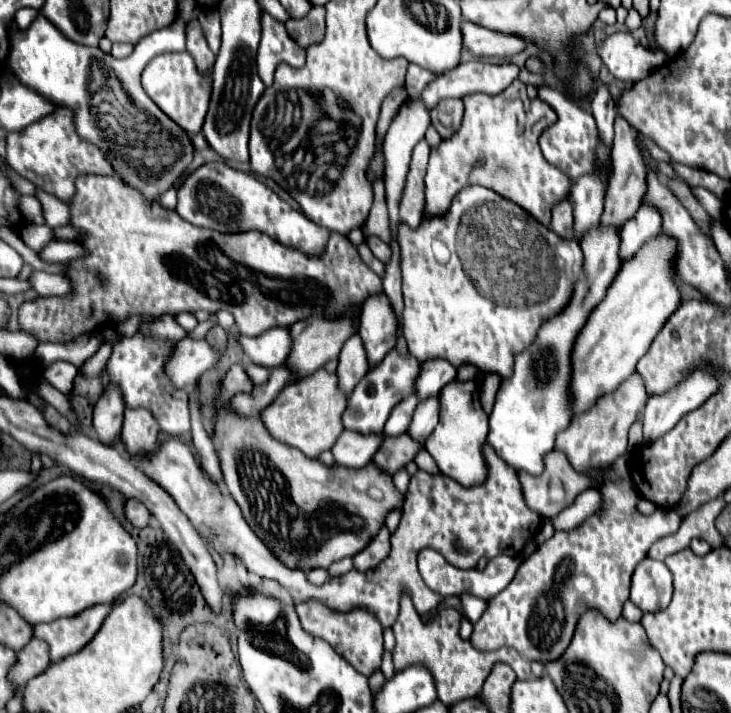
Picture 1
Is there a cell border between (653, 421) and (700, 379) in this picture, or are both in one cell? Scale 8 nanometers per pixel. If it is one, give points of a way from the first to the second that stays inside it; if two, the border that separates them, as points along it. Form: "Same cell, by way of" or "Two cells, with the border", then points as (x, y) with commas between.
Same cell, by way of (656, 424), (681, 399)

